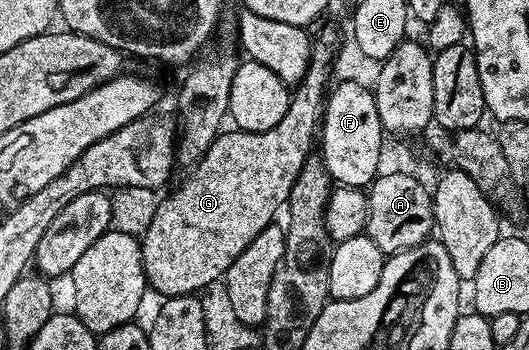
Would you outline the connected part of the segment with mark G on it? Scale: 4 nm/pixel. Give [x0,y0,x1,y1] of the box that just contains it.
[140,28,341,297]

